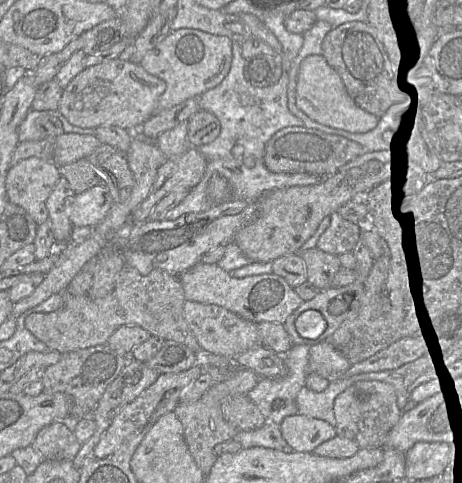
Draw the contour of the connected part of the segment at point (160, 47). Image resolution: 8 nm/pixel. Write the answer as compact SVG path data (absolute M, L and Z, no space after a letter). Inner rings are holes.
M182 28L170 33L148 51L140 65L151 75L166 83L154 114L174 107L190 98L197 98L219 85L227 76L232 63L232 43L227 36L198 29Z

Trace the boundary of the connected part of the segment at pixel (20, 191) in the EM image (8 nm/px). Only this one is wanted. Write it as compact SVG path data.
M29 157L9 167L5 187L9 202L22 207L38 224L49 219L46 200L61 177L53 161Z

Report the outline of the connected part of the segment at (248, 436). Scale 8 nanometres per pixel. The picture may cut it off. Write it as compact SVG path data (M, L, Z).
M268 421L260 429L239 431L233 440L240 443L244 449L263 447L286 453L294 452L283 438L279 426Z

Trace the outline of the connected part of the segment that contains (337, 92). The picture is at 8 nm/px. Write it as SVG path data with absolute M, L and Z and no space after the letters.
M321 54L306 56L299 65L295 100L297 107L310 119L333 128L367 132L377 125L375 115L365 111L348 94L340 76Z

